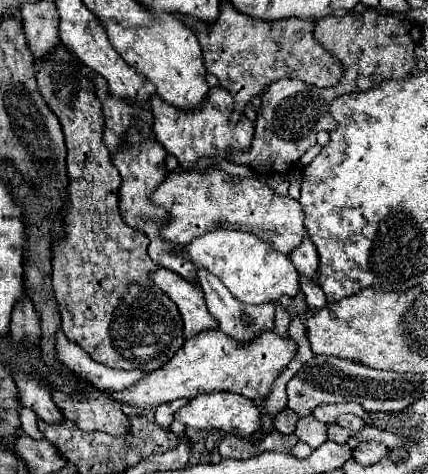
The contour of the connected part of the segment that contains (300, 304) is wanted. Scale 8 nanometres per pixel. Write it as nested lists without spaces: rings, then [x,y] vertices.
[[[298,293],[296,297],[280,297],[278,301],[282,303],[282,307],[286,307],[292,313],[292,317],[298,315],[298,313],[304,313],[306,307],[308,307],[306,301],[304,301],[304,293]]]

